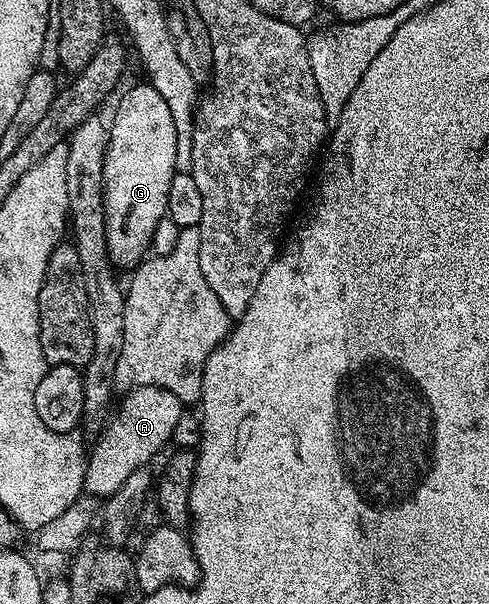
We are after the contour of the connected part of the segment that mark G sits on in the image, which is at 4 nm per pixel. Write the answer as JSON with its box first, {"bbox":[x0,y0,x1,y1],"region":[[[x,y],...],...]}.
{"bbox":[103,82,177,270],"region":[[[149,82],[131,88],[119,100],[115,117],[109,120],[105,174],[103,175],[103,197],[105,198],[105,234],[109,258],[116,269],[131,270],[148,255],[147,247],[167,215],[169,184],[177,172],[177,126],[173,126],[173,114],[169,114],[169,102],[157,94]]]}

